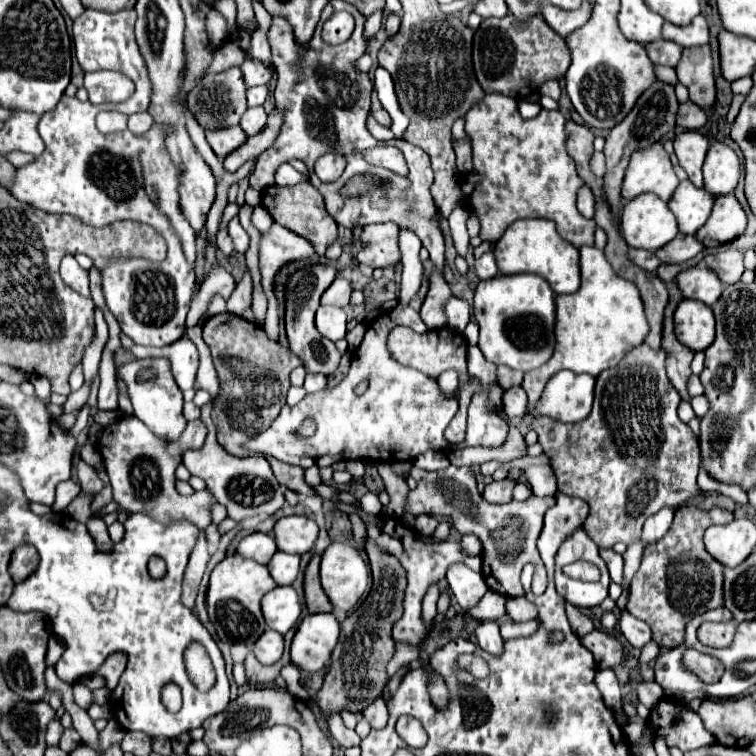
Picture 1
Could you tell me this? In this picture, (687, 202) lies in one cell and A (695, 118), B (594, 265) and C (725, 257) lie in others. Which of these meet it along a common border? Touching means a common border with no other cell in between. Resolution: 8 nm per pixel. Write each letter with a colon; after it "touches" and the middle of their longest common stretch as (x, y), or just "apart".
A: apart
B: apart
C: apart

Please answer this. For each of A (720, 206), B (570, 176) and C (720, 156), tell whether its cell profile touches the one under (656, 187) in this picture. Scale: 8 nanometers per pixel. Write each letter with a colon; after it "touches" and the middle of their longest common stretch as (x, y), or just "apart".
A: apart
B: apart
C: apart

